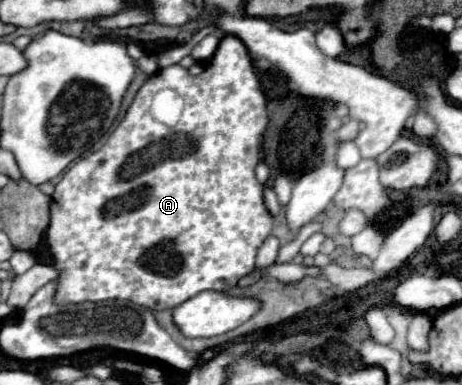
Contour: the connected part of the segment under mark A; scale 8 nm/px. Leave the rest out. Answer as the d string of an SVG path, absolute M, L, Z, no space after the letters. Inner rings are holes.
M225 35L211 59L211 65L199 75L189 75L187 69L183 69L179 65L165 67L165 69L157 71L155 75L151 75L145 81L145 85L139 89L139 93L135 95L135 99L133 99L129 111L125 113L125 117L121 119L121 123L109 135L107 143L103 143L103 147L97 153L91 153L89 157L79 159L71 169L65 171L61 181L55 185L55 193L51 195L51 219L49 219L49 229L47 229L47 245L49 245L49 253L55 261L53 267L59 271L57 289L53 295L53 301L57 301L57 305L85 303L85 301L97 303L97 301L107 301L107 299L119 299L119 301L137 303L147 309L163 311L163 309L173 309L173 307L181 305L183 301L195 297L197 293L201 293L205 289L225 293L231 287L235 287L241 277L245 277L247 273L251 273L255 269L257 251L263 245L263 241L271 235L271 227L273 227L273 217L263 203L263 185L255 177L255 165L261 159L259 157L261 139L267 129L269 115L267 115L267 97L261 91L261 83L257 79L251 57L247 51L239 51L239 43L241 41L237 37ZM161 89L173 89L185 99L185 109L181 113L181 119L173 127L157 123L149 111L153 95Z

